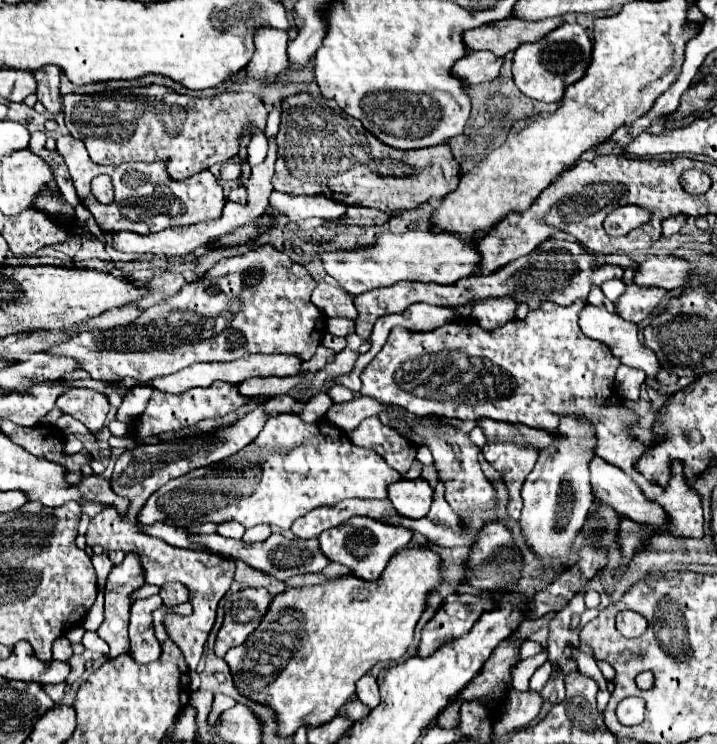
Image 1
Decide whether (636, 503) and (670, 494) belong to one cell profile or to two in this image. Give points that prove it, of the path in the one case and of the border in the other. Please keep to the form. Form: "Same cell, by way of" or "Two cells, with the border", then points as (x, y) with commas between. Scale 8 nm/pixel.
Two cells, with the border (629, 477), (640, 487), (642, 494), (650, 502), (655, 502), (661, 506), (661, 509), (664, 509), (667, 516), (666, 524)

